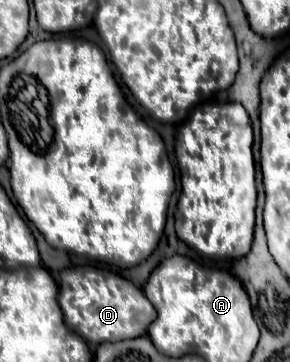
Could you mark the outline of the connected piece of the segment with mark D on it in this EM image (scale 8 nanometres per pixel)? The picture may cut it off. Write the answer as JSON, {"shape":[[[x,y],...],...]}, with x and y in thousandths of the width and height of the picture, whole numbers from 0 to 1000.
{"shape":[[[228,738],[207,749],[200,837],[221,865],[228,898],[303,948],[414,942],[441,931],[503,925],[510,898],[538,881],[538,854],[510,820],[455,776],[366,743]]]}

